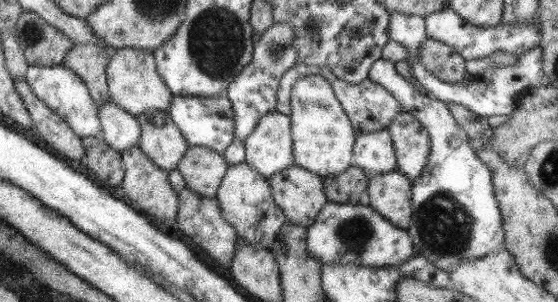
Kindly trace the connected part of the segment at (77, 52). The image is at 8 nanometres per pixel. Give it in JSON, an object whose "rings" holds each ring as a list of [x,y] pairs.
{"rings":[[[77,44],[65,55],[62,65],[72,70],[87,85],[91,98],[98,104],[103,106],[110,102],[109,87],[107,80],[107,65],[111,53],[107,48],[100,44]]]}

